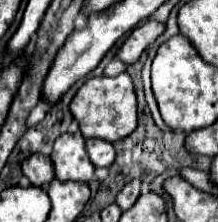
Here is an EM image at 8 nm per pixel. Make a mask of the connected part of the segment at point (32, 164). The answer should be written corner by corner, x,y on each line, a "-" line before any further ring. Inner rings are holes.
31,154
27,160
25,160
25,166
23,166
23,174
29,178
29,182
33,186
47,186
53,178
55,178
55,172
53,172
53,162
49,156
45,154

